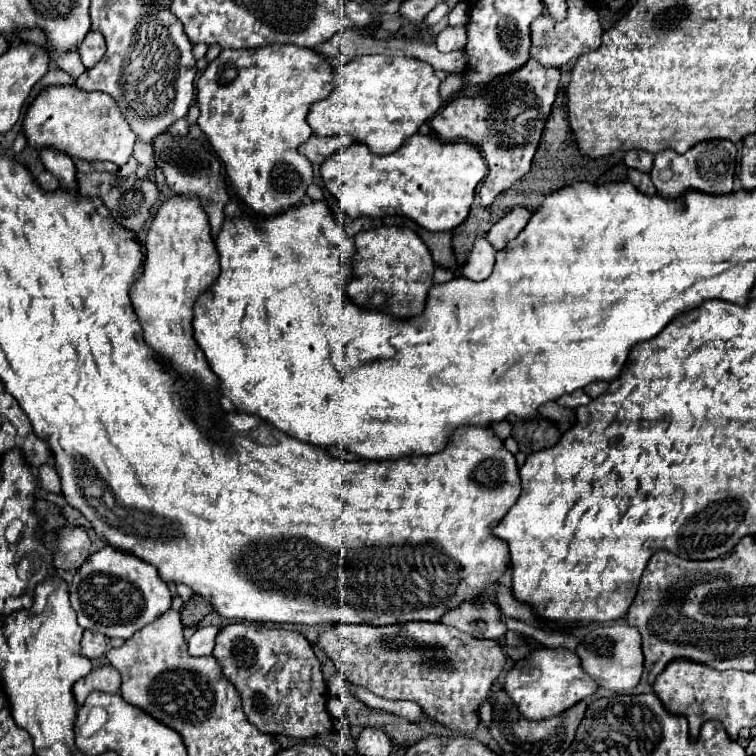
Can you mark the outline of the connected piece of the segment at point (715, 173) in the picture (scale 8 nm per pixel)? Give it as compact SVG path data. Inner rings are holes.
M710 140L710 142L696 144L686 154L676 154L670 150L656 154L650 176L652 176L654 186L658 188L658 194L664 198L678 198L690 190L698 190L698 192L706 192L706 194L728 194L728 192L732 192L734 168L736 168L736 146L730 140ZM662 168L670 168L674 172L672 180L662 182L658 178L658 172Z

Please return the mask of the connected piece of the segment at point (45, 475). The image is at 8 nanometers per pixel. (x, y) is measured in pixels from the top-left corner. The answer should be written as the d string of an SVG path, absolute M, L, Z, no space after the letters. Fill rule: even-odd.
M44 464L40 470L38 470L38 478L40 478L40 484L50 490L50 492L60 492L60 478L58 478L58 472L54 466L50 464Z

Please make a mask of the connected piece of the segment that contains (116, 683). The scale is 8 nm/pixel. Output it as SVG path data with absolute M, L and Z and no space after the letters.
M100 666L92 670L88 676L80 678L72 688L76 704L82 706L88 694L94 690L100 690L106 694L120 694L120 674L112 666Z

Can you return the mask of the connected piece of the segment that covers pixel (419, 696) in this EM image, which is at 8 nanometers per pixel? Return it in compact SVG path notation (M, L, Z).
M406 622L394 626L346 626L338 624L320 636L320 648L334 666L352 682L366 686L376 696L388 700L412 700L426 716L438 720L454 732L468 734L478 726L478 708L488 698L492 682L504 668L504 650L496 640L478 640L466 636L458 628L440 622Z

